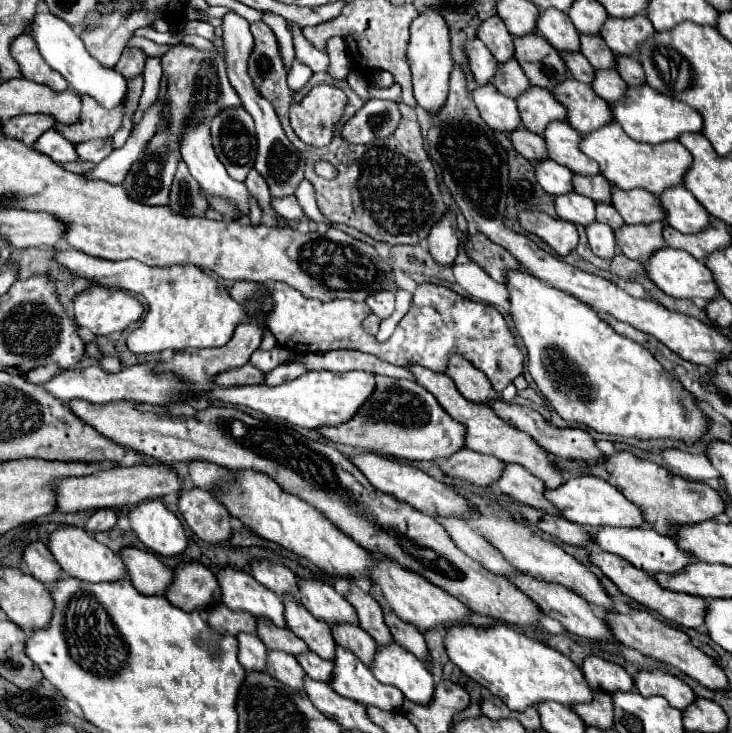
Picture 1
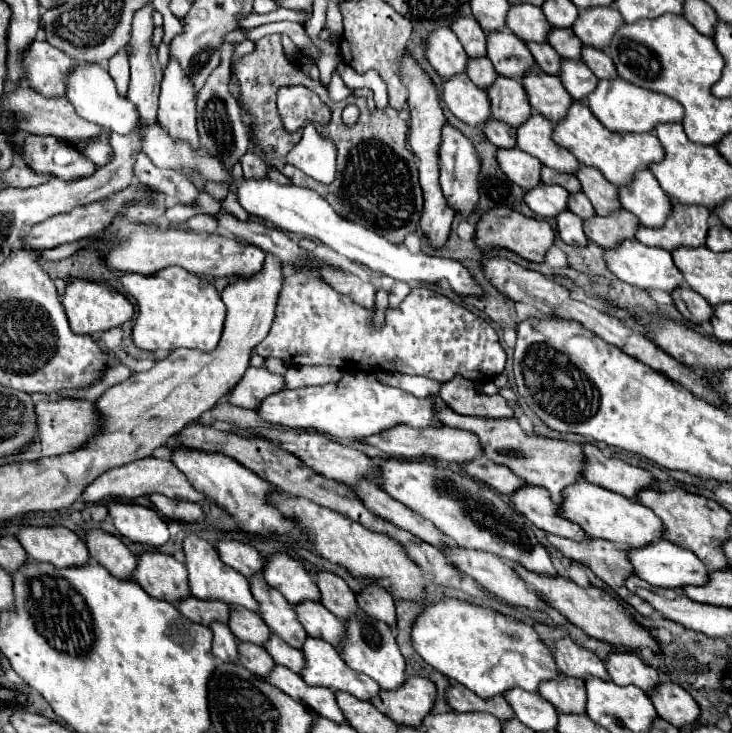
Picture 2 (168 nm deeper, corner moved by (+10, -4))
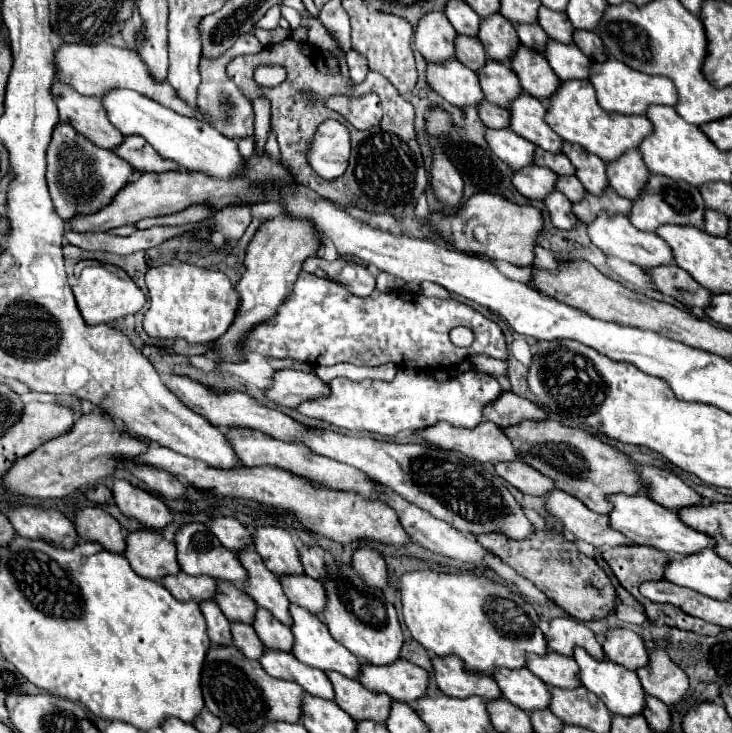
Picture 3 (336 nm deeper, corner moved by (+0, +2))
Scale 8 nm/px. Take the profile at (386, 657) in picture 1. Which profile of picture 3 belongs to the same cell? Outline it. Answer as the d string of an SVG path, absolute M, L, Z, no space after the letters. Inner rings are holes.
M326 555L326 561L328 577L324 577L322 585L326 589L328 601L322 609L322 621L328 627L330 635L340 641L352 655L360 657L360 661L372 665L388 665L396 661L400 657L404 637L394 605L386 601L380 589L376 591L376 587L364 585L350 563L338 563L332 555Z

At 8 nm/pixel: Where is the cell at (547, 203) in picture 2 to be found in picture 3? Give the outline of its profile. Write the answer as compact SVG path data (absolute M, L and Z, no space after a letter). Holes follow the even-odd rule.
M528 165L524 169L514 171L512 175L512 185L520 195L528 199L544 199L548 193L554 191L554 183L556 173L538 165Z

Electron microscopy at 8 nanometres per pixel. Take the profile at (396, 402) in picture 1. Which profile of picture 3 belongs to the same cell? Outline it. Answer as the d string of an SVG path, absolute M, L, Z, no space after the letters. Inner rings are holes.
M484 421L474 429L438 423L430 429L418 431L418 435L440 449L452 449L482 463L486 461L500 463L518 459L518 453L512 447L510 439L504 435L504 429L492 425L492 421Z

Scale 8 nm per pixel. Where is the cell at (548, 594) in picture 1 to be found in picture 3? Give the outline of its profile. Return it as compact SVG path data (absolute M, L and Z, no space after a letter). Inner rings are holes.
M376 483L376 493L380 497L380 501L384 501L388 507L392 507L396 511L396 515L400 515L400 525L404 527L404 531L408 533L408 537L412 541L416 541L418 545L422 545L424 549L430 549L438 555L444 555L444 557L450 557L450 559L458 559L458 561L464 561L464 563L484 563L484 555L488 555L488 551L484 551L484 547L478 543L478 541L472 541L468 535L460 533L458 529L452 529L452 525L432 517L428 511L404 501L404 497L400 497L398 493L392 493L388 487Z

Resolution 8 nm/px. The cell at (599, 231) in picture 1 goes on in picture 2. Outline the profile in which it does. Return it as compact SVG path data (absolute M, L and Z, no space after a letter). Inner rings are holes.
M564 211L556 217L556 221L558 221L558 235L562 237L564 243L576 245L576 247L584 247L588 243L582 227L584 221L578 215L574 215L572 211Z

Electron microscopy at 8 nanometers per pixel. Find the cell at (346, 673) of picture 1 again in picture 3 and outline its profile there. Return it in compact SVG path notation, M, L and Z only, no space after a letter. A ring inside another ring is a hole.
M290 603L290 617L292 617L292 635L294 635L294 645L292 645L292 655L310 665L310 667L316 667L316 669L322 669L322 671L338 671L346 677L358 677L360 673L360 661L358 657L354 657L352 653L348 653L348 649L344 649L344 645L340 645L336 639L332 639L332 635L328 633L326 625L314 615L310 613L308 609L300 607L300 605L292 605Z

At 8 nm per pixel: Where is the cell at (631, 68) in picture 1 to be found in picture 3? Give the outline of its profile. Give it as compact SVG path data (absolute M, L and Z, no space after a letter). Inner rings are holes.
M574 29L574 45L592 61L606 61L608 53L600 41L600 37L594 31L582 31Z

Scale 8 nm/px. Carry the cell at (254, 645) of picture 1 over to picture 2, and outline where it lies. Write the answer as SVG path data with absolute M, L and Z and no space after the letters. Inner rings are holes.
M212 623L210 629L214 633L214 645L212 645L214 657L224 663L238 663L238 641L234 639L228 625Z

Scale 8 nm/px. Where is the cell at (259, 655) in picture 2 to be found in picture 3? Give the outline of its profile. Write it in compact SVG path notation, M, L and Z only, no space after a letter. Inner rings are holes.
M234 621L234 623L230 623L230 629L232 629L234 647L240 649L240 653L244 653L244 657L248 657L248 659L260 659L260 655L264 653L264 645L258 639L254 627Z

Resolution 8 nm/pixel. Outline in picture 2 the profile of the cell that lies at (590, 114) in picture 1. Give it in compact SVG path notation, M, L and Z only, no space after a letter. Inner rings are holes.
M540 67L530 69L522 79L522 85L528 93L532 109L540 111L554 125L560 123L564 115L568 115L568 109L574 103L570 93L562 87L562 81L554 75L544 73Z

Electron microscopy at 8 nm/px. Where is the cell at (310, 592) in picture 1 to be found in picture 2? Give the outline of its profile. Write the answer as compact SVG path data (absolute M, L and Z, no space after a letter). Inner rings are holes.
M276 553L268 559L264 567L264 579L294 607L304 601L320 603L320 591L312 577L306 573L300 561L288 557L286 553Z

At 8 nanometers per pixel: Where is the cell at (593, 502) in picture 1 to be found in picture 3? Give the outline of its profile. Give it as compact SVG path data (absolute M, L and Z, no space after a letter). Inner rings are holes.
M612 495L610 501L614 505L614 509L610 513L610 525L638 545L648 545L648 547L660 549L670 555L692 555L692 553L698 553L698 551L704 551L704 549L710 549L716 545L716 541L712 537L682 523L682 519L678 517L676 511L664 509L662 505L658 505L656 501L652 501L646 495L634 495L634 497Z

